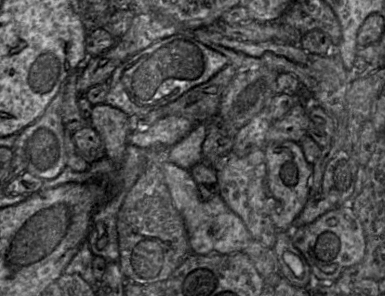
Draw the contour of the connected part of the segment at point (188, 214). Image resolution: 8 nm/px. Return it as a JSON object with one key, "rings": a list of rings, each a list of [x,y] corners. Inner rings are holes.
{"rings":[[[168,161],[162,162],[160,168],[174,206],[184,220],[191,253],[208,255],[243,252],[253,237],[242,219],[225,204],[220,195],[214,195],[209,200],[204,201],[190,171]]]}

